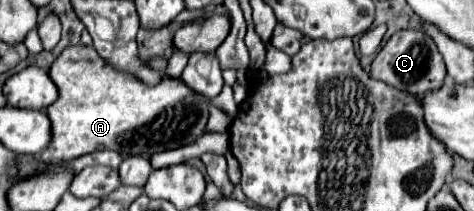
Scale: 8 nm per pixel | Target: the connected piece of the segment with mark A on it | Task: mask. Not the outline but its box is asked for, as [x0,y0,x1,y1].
[41,46,209,160]

